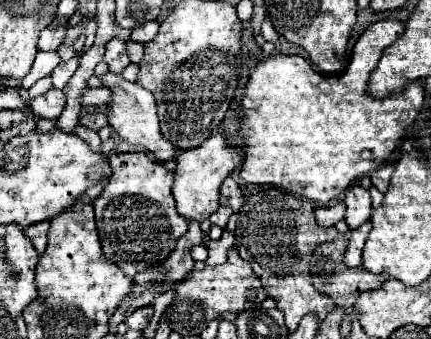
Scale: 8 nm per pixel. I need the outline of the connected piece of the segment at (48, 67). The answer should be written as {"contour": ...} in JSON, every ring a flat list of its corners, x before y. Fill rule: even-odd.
{"contour":[[38,51,30,72,20,80,22,88,30,88,36,80,52,74,60,63,60,57,56,51]]}

